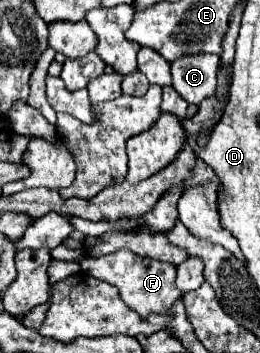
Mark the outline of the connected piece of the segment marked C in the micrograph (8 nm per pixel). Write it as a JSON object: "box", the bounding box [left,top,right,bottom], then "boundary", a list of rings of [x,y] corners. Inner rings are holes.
{"box":[172,55,218,105],"boundary":[[[218,55],[182,57],[178,61],[172,61],[172,87],[180,93],[180,97],[198,105],[216,89],[218,63]]]}

